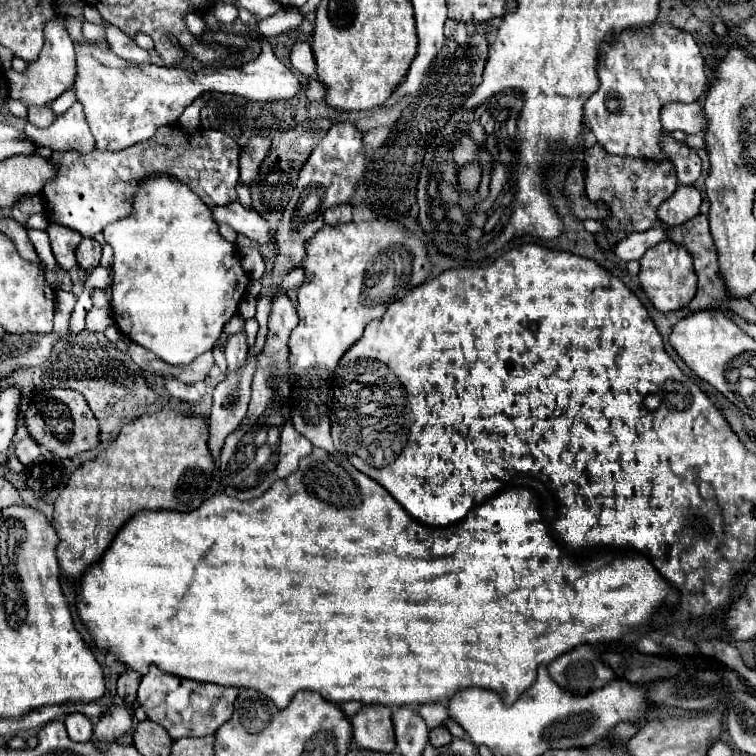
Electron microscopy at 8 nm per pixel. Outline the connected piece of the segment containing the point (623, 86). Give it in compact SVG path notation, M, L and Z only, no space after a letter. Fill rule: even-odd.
M670 22L630 28L620 32L614 42L602 42L598 80L600 88L584 104L584 118L598 144L618 156L646 156L650 160L666 158L658 146L662 134L660 108L672 100L696 102L708 88L696 38Z

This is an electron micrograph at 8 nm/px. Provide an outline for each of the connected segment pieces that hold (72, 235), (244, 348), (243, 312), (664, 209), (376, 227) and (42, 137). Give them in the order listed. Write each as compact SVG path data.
M54 222L46 228L46 232L50 236L52 252L54 252L58 266L66 268L66 270L76 270L78 262L76 262L74 250L80 244L82 236L78 232L74 232L72 228L66 228L66 226L60 226L60 224L54 224Z
M238 332L238 334L234 334L234 336L228 338L228 344L226 344L228 372L232 372L234 368L238 368L242 362L246 362L246 352L248 352L248 344L246 344L244 332Z
M246 294L240 303L238 312L242 318L252 318L256 314L256 298Z
M678 186L678 190L658 208L658 218L668 226L678 226L700 212L702 194L696 186Z
M376 218L370 222L346 222L338 226L324 224L306 242L306 260L302 268L306 270L306 280L298 290L298 316L300 324L290 334L290 380L292 380L292 422L294 428L306 436L314 446L322 450L336 452L330 438L330 404L332 404L332 374L336 362L342 354L362 336L364 326L380 318L388 304L402 298L410 288L422 284L432 270L426 244L410 232L404 224L390 218Z
M74 102L70 110L54 118L54 124L38 128L32 124L24 126L26 136L38 148L50 148L52 152L90 152L96 148L90 126L86 124L86 114L80 102Z

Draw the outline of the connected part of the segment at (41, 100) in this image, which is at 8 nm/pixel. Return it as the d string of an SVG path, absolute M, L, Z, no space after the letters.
M66 2L56 4L54 18L50 18L50 22L46 22L46 26L44 26L44 38L46 38L44 48L42 48L40 56L34 62L30 62L28 70L26 72L14 72L14 70L6 72L8 90L10 90L12 98L22 100L24 104L40 106L40 104L50 104L62 92L72 88L74 74L76 74L76 54L74 54L74 44L66 30L66 20L68 20L66 10L68 8L70 8L70 4L66 4Z

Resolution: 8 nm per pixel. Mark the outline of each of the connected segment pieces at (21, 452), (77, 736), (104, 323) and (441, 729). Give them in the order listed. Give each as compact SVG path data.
M28 436L28 438L24 438L24 440L20 440L20 442L16 444L14 454L18 456L18 460L20 460L22 464L30 464L30 462L34 462L42 452L40 452L40 446L36 444L36 440Z
M74 712L74 714L66 716L66 730L68 730L70 740L74 740L74 742L86 742L86 740L92 738L94 724L92 724L92 720L86 714Z
M92 308L88 312L88 318L86 318L86 328L88 330L92 330L92 332L104 332L112 324L114 324L114 320L112 320L110 308Z
M444 724L430 730L430 744L444 746L444 744L450 744L450 742L452 742L452 734L448 732L448 728Z

